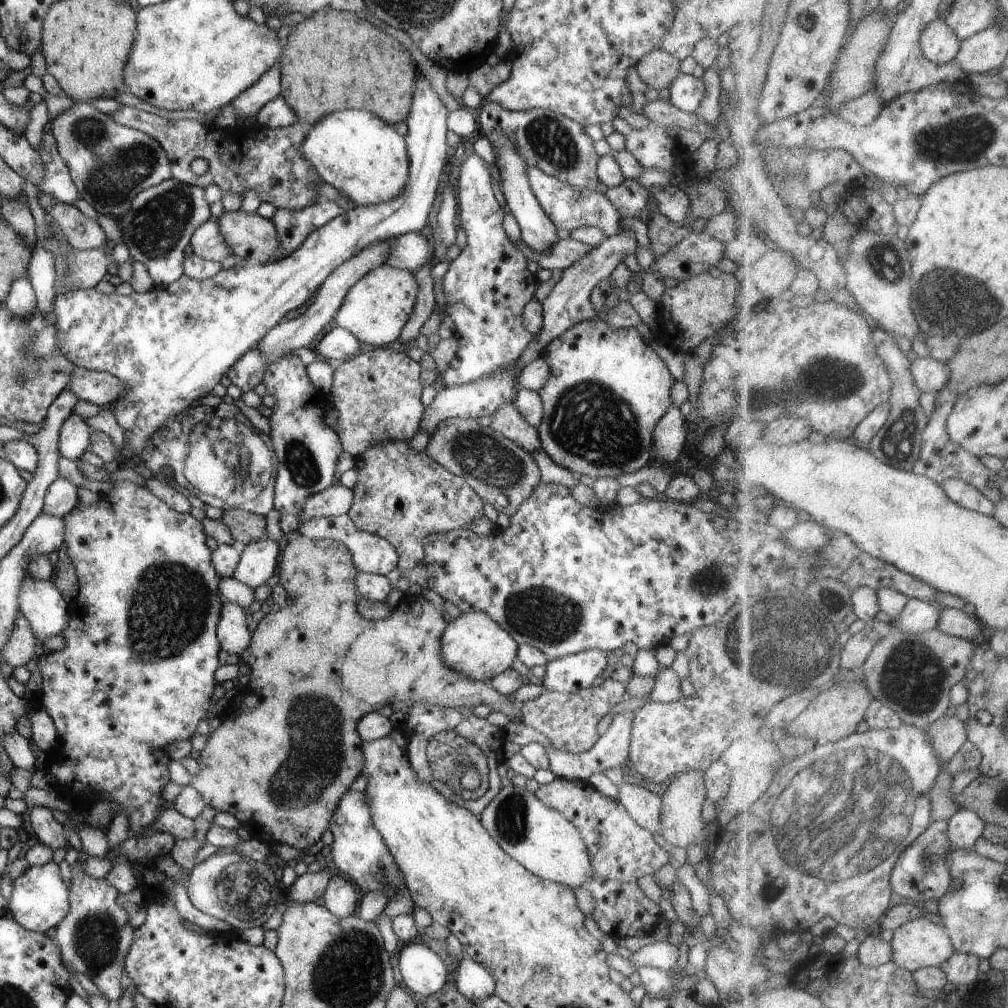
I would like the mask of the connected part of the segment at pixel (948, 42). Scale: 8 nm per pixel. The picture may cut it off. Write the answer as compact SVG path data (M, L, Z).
M944 19L932 21L921 41L928 58L939 65L958 61L963 45L957 32Z

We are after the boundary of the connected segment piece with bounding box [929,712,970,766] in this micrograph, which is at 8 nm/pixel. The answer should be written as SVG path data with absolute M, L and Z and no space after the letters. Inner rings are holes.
M952 712L929 728L938 756L942 756L945 766L954 761L962 746L970 741L967 720L962 721Z

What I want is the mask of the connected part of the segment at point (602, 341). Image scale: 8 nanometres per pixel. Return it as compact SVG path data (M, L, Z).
M592 317L591 319L574 324L565 334L558 336L557 340L552 340L552 342L546 346L543 355L546 362L548 362L548 368L550 368L550 378L548 378L546 384L542 386L542 389L537 392L542 400L542 408L545 414L537 428L538 440L540 440L540 446L543 452L546 452L555 464L563 468L568 468L568 470L574 472L578 477L588 475L594 479L603 477L614 478L614 476L638 472L640 468L647 466L652 461L649 454L653 440L652 432L656 424L660 421L660 418L666 414L666 410L673 404L670 388L672 388L675 380L672 378L670 370L666 368L664 360L652 350L649 344L646 344L644 340L642 340L639 331L634 328L611 328L610 325L602 319Z

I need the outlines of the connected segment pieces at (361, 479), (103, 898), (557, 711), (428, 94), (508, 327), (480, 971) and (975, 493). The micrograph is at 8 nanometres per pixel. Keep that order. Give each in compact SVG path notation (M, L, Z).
M378 442L370 446L356 458L354 469L358 475L358 482L353 487L352 507L348 510L352 523L362 532L370 532L390 542L398 552L398 570L400 577L406 578L410 585L418 585L422 589L428 587L426 582L426 564L424 554L424 540L436 532L448 532L454 528L468 528L474 520L484 515L484 503L480 496L470 488L462 476L451 474L446 468L437 464L424 450L412 450L406 442Z
M73 856L77 858L77 863L71 871L69 911L58 924L52 939L60 947L62 960L69 964L72 975L79 973L91 980L115 1006L123 994L120 980L125 974L125 956L132 944L134 930L128 924L123 904L116 903L119 893L107 884L106 878L94 879L86 874L79 863L79 856Z
M608 679L600 686L592 686L576 693L560 693L544 689L538 698L520 705L521 722L544 734L558 750L571 754L584 753L599 740L598 723L614 705L626 698L625 686L626 684Z
M415 61L414 64L415 83L409 115L405 120L408 131L404 137L409 160L409 179L399 197L377 205L346 208L346 212L311 232L300 247L281 261L256 263L237 259L234 267L229 270L221 269L212 278L199 281L182 275L165 287L155 286L146 293L134 292L131 296L102 293L92 287L63 292L55 298L52 312L57 316L56 338L58 348L66 354L66 360L87 370L100 370L116 376L122 384L126 384L126 392L118 396L118 400L110 406L134 456L140 457L149 440L158 436L158 432L161 428L166 428L170 420L182 416L184 412L194 408L194 402L213 392L228 368L232 368L236 360L240 360L248 350L258 345L290 310L298 310L306 304L337 266L373 242L398 237L410 231L420 231L428 222L442 171L446 171L451 162L447 141L451 125L447 122L449 111L444 102L426 79L424 71Z
M476 153L468 155L467 160L455 172L458 204L456 225L460 225L467 234L467 245L461 250L458 258L449 262L449 269L443 276L445 308L456 324L454 337L458 341L458 350L444 374L446 387L460 388L464 384L472 384L476 380L492 376L500 368L514 364L533 339L533 335L524 328L522 313L523 306L535 298L534 291L540 281L536 274L528 271L527 258L504 232L502 219L505 213L494 197L490 175L484 159Z
M464 954L455 970L455 985L467 999L483 999L494 995L495 982L494 975L486 967Z
M961 479L944 480L942 486L953 501L972 511L980 512L986 516L996 517L998 506L980 488Z

